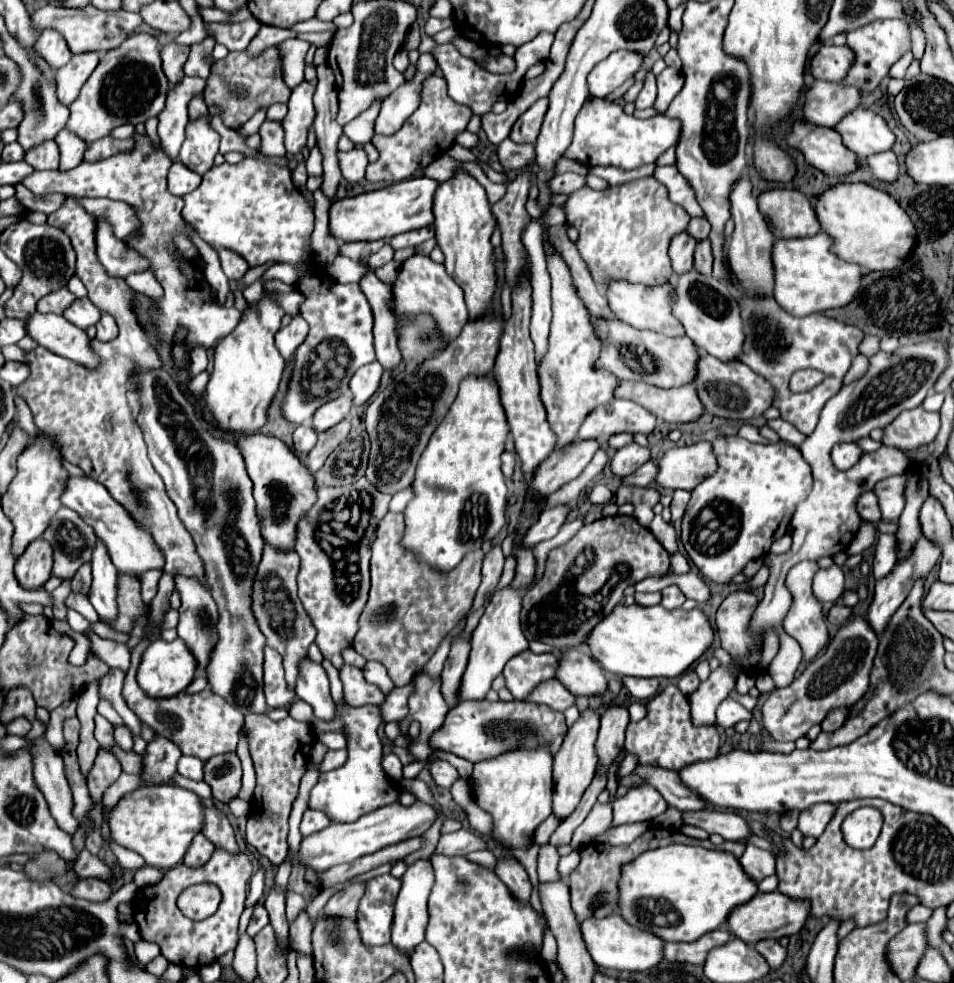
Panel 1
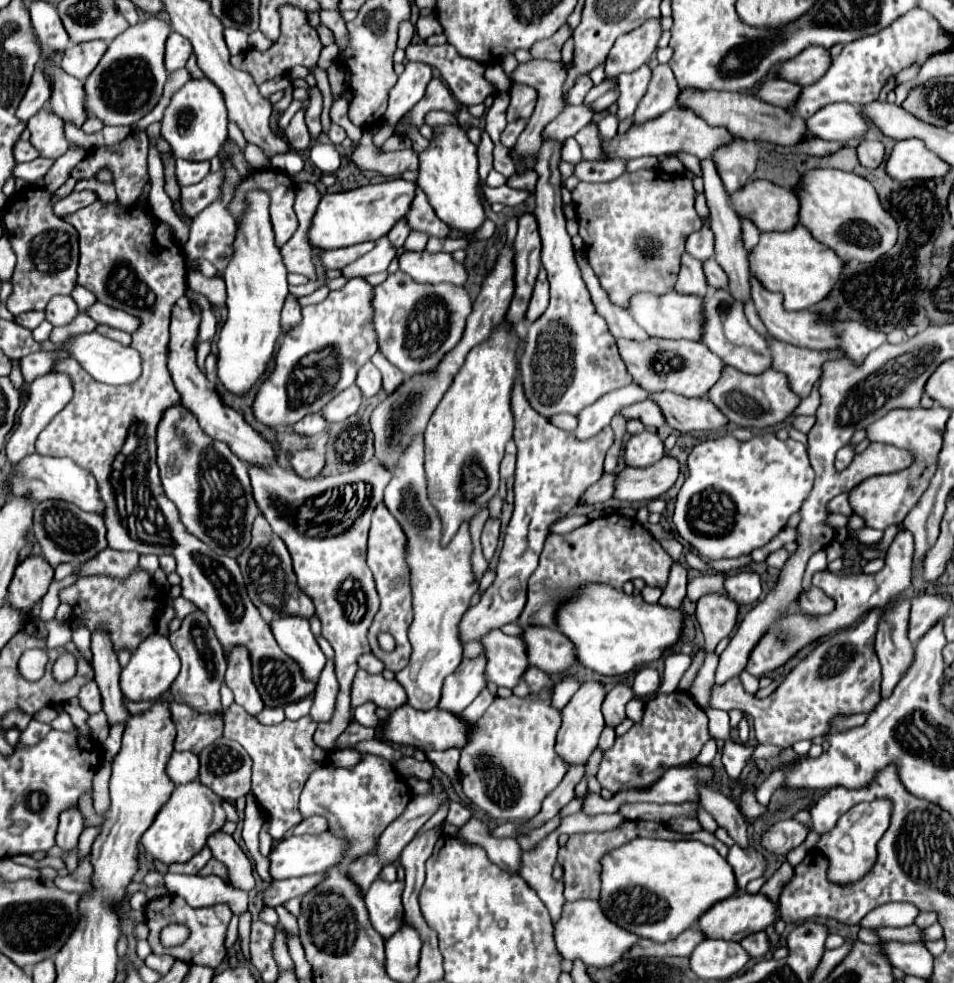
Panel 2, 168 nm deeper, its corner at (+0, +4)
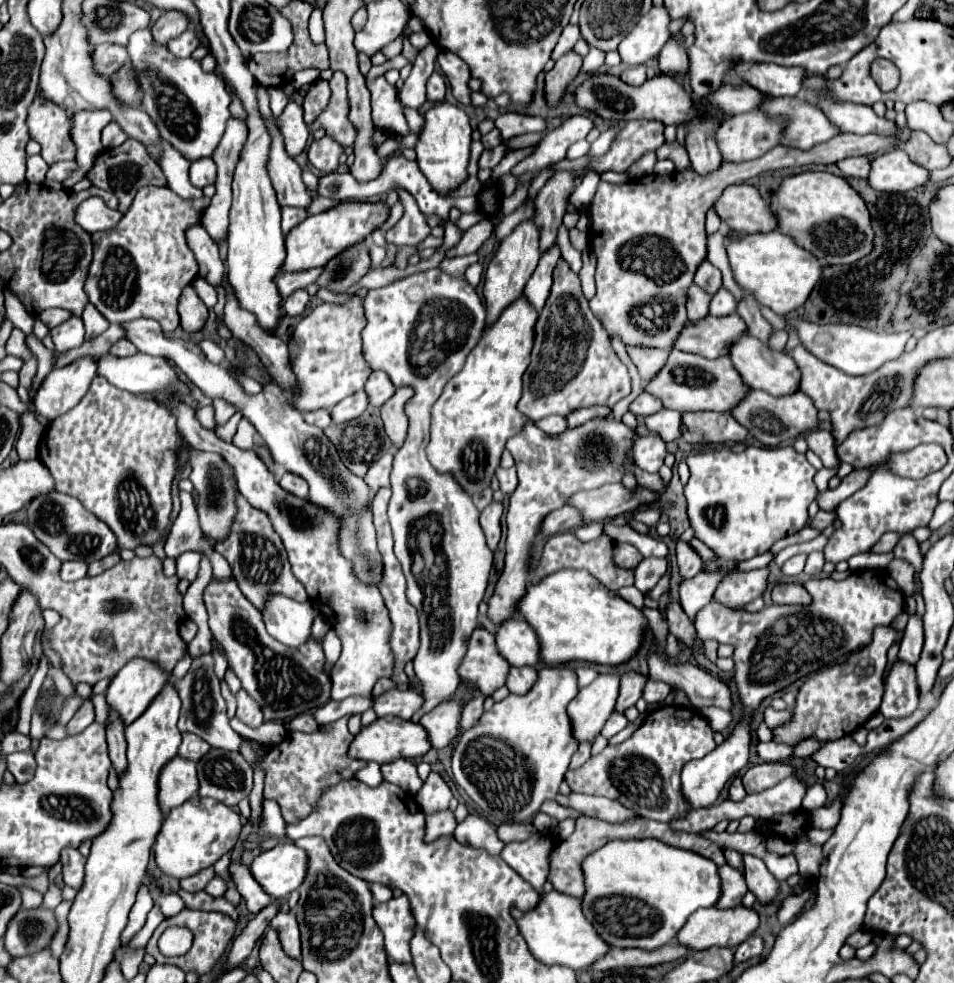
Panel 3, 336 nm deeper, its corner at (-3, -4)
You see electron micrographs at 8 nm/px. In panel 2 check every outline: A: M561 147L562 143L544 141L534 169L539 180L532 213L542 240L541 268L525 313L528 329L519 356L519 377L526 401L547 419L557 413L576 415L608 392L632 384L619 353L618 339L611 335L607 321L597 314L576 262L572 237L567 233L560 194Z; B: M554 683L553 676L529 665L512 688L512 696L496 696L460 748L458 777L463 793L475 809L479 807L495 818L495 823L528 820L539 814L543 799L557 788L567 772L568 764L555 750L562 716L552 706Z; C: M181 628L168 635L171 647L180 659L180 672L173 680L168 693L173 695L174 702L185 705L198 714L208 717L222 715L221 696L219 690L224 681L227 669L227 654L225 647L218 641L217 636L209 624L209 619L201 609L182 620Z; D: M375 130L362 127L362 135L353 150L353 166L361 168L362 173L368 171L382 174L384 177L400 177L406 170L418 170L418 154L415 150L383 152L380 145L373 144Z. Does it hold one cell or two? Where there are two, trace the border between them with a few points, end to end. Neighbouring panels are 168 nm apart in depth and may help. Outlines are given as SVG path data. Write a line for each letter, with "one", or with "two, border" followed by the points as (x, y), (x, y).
A: two, border (541, 267), (546, 271), (547, 275), (549, 301), (544, 310), (528, 323)
B: two, border (550, 688), (545, 686), (525, 695), (512, 695)
C: one
D: one

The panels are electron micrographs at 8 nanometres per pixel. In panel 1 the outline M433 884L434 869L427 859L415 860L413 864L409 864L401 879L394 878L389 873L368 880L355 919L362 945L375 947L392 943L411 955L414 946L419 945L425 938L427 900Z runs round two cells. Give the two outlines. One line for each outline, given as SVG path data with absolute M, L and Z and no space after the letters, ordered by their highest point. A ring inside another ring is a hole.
M427 859L415 860L413 864L407 866L407 870L400 879L401 889L394 903L394 919L392 925L391 943L401 951L411 955L414 946L424 941L425 928L428 920L427 900L429 891L434 884L434 869Z
M391 873L365 883L355 919L362 945L375 947L391 943L394 903L400 889L400 879Z

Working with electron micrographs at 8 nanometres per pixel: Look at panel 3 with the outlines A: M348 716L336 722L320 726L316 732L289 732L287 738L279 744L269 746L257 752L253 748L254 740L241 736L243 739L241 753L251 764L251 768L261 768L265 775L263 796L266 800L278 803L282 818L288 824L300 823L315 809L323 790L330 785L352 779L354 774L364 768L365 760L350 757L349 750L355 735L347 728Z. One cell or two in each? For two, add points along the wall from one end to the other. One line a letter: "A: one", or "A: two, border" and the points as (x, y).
A: one

